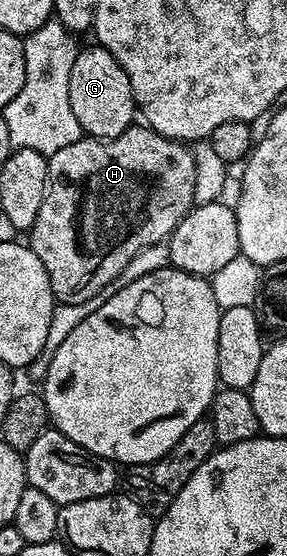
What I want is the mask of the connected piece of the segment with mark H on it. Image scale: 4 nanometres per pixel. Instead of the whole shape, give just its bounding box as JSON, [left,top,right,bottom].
[30,123,196,304]

